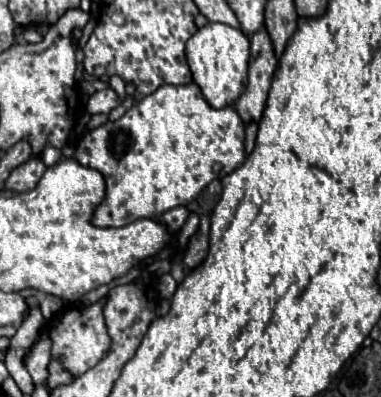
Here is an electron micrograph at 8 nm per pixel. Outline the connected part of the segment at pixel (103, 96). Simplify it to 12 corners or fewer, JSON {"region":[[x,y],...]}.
{"region":[[112,88],[94,92],[88,100],[90,114],[108,114],[120,106]]}

